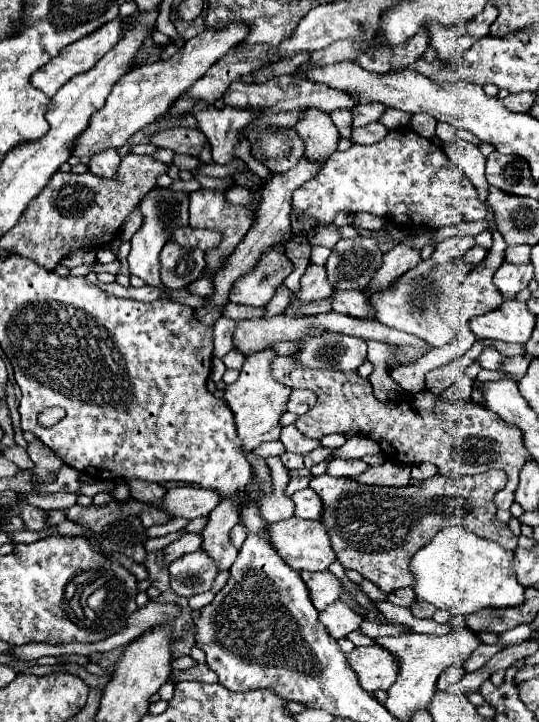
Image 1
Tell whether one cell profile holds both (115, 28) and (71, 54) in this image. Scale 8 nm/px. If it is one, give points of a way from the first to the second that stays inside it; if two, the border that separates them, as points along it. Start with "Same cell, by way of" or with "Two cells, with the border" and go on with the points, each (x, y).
Same cell, by way of (109, 38), (93, 48)

